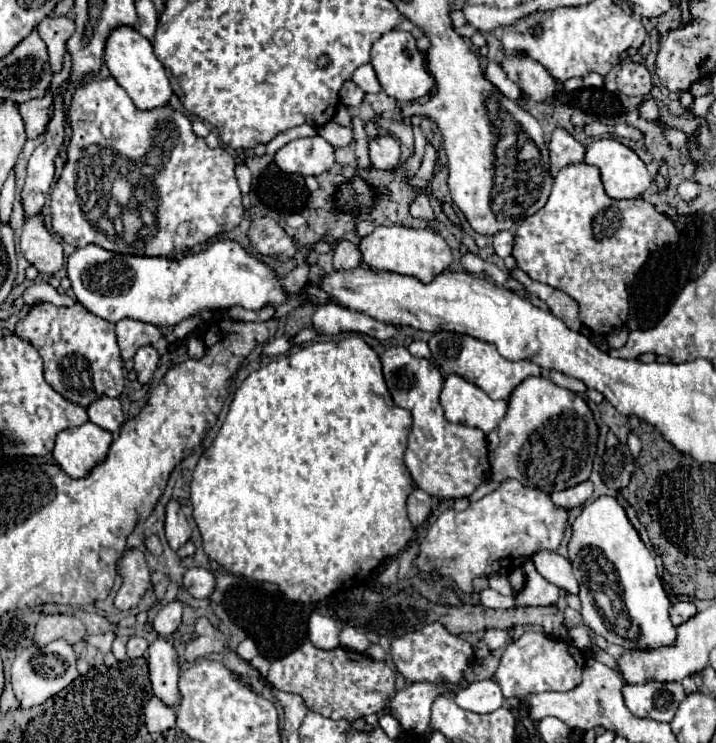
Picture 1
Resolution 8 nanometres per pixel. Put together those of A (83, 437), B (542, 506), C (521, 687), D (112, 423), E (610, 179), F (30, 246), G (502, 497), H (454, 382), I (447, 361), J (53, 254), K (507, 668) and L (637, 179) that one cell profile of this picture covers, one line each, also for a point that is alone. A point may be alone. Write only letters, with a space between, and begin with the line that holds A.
A
B G
C K
D
E L
F J
H
I

